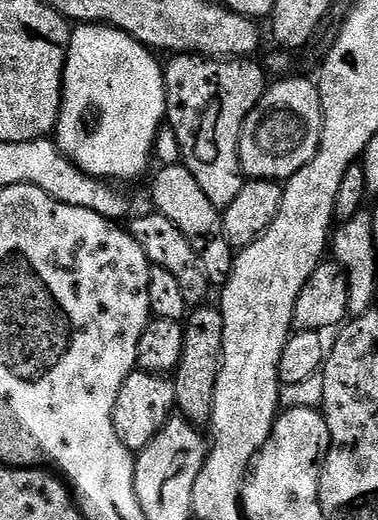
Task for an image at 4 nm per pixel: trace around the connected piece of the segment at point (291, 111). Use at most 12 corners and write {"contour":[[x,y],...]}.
{"contour":[[316,81],[266,89],[239,136],[241,173],[284,183],[321,143]]}

